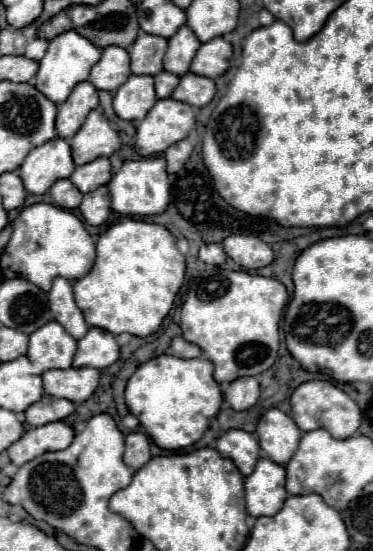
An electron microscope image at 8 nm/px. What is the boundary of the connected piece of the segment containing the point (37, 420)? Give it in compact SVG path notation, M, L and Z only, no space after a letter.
M44 395L38 403L26 409L26 423L32 427L40 427L46 423L62 421L74 411L74 403L68 399L58 399L52 395Z

